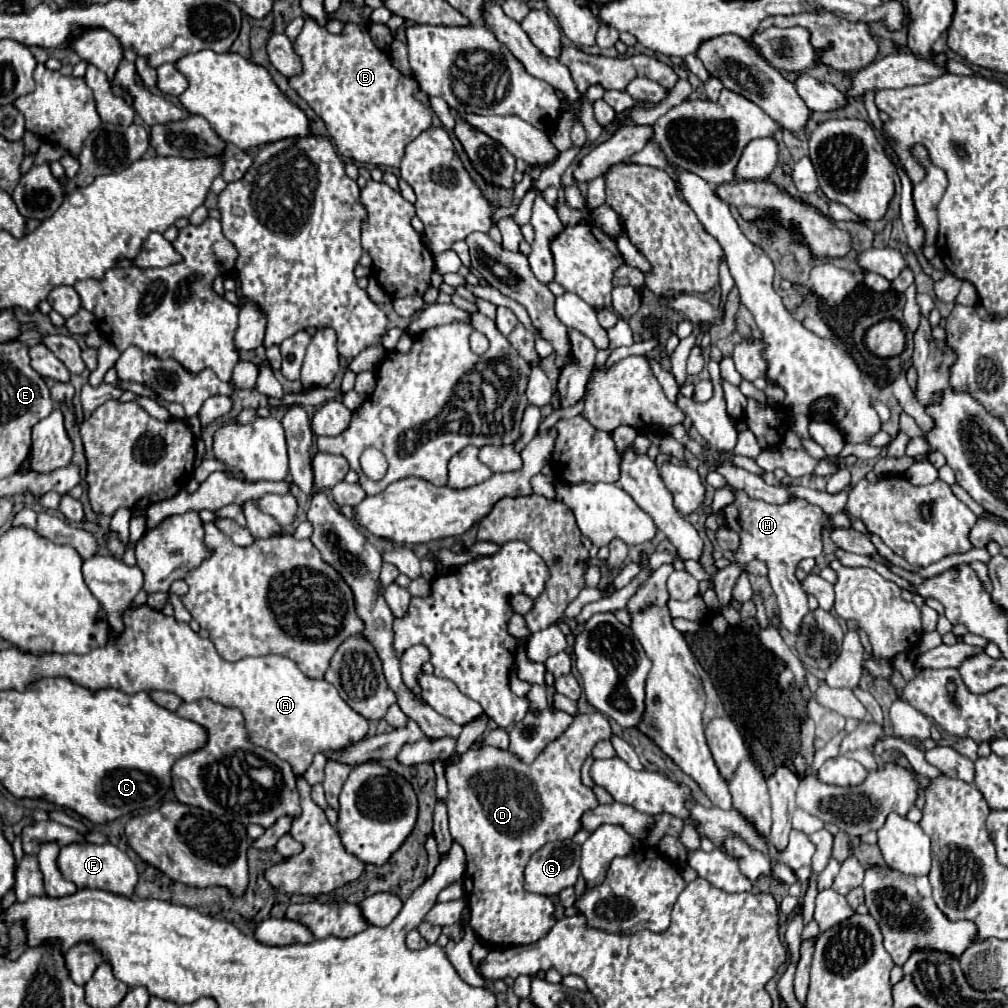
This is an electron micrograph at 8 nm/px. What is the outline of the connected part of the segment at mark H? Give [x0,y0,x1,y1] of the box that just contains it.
[723,491,877,633]

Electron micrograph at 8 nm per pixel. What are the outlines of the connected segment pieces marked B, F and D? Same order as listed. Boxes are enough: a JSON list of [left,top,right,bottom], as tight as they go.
[[289,19,431,167],[57,843,137,895],[445,713,609,949]]

